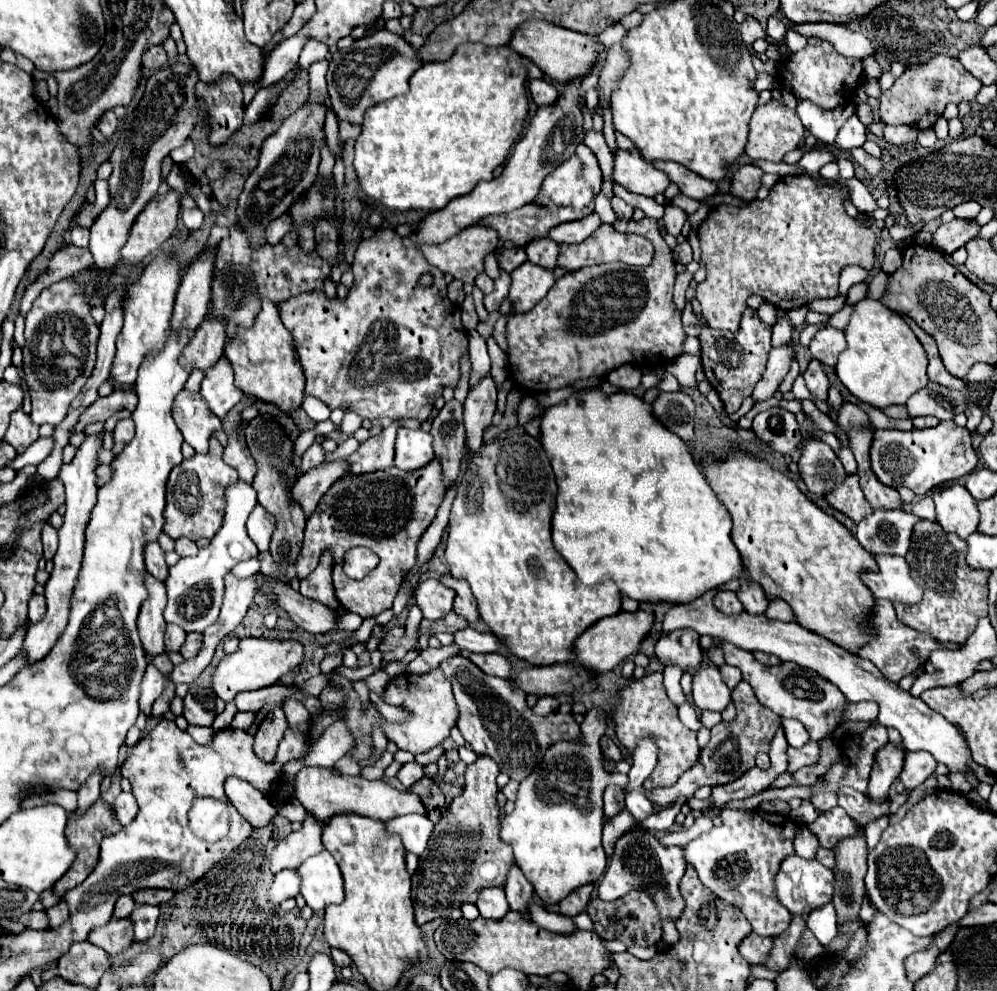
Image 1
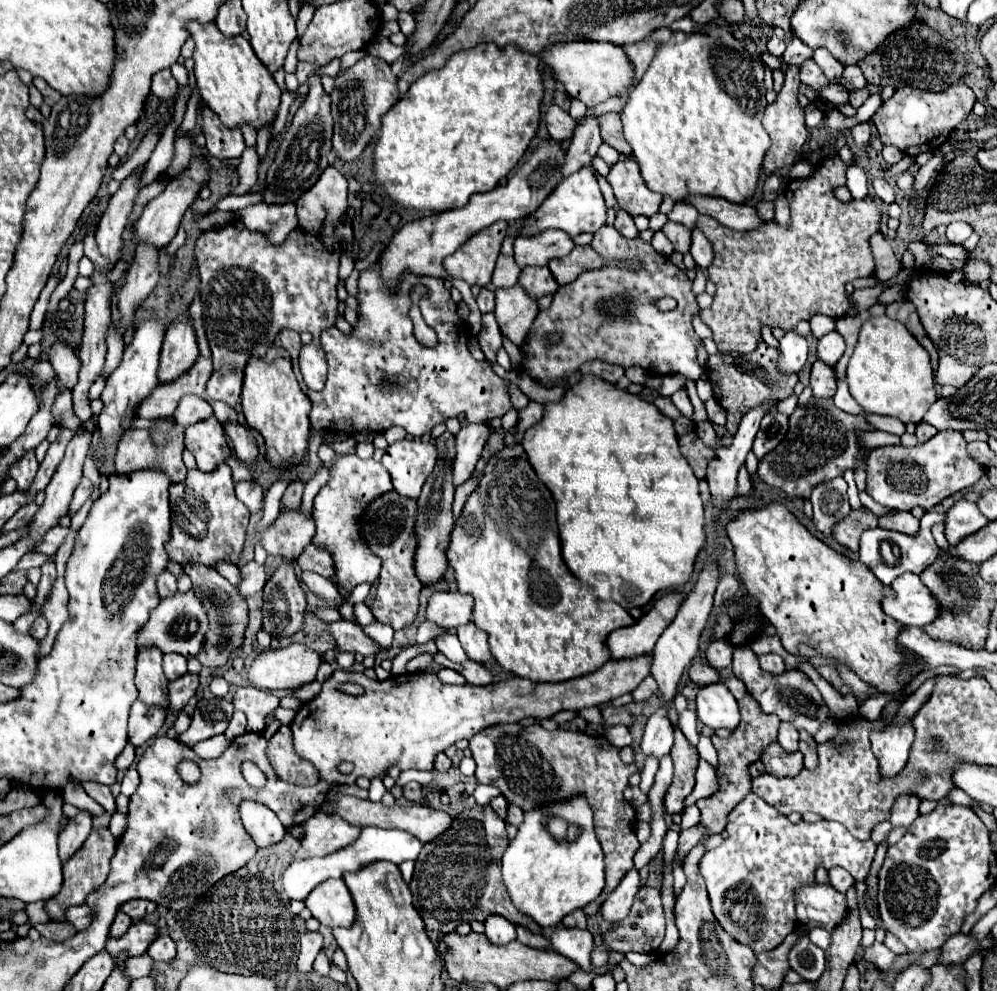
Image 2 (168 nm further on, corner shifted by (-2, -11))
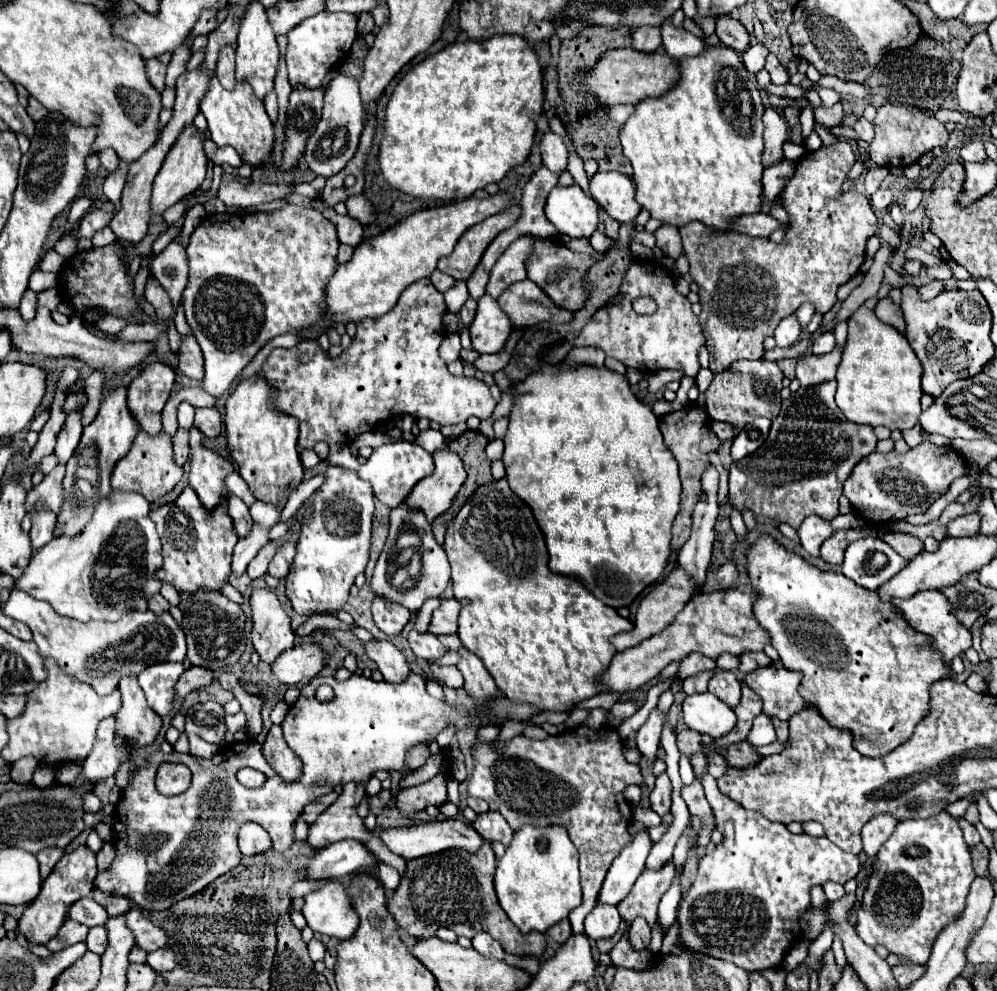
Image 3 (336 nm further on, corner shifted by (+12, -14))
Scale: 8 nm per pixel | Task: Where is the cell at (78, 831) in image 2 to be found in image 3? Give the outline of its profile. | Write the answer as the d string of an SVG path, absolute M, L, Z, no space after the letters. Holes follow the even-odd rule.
M52 848L52 850L42 850L36 858L38 858L38 864L40 864L40 876L42 876L42 880L46 880L48 878L48 874L52 872L52 868L54 868L54 864L60 860L60 856L62 856L62 850L56 850L56 848Z

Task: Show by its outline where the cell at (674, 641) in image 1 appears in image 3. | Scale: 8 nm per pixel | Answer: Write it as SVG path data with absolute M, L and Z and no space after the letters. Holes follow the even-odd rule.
M706 670L706 672L700 672L688 680L684 680L684 692L686 694L694 694L694 692L706 692L708 688L708 680L712 678L714 670Z

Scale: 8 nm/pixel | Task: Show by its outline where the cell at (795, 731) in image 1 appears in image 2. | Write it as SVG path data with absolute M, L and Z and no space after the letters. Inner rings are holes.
M780 723L778 743L786 751L798 751L798 731L796 731L796 727L790 727L790 723Z

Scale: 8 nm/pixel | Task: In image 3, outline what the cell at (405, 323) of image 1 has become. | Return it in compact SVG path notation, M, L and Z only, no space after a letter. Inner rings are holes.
M422 278L400 294L390 312L358 322L350 348L336 360L318 342L300 342L294 348L272 350L262 366L262 374L276 390L272 408L298 420L300 448L314 448L316 442L348 446L362 432L376 430L378 424L402 414L428 418L440 426L460 424L470 416L490 418L496 402L488 386L476 378L452 376L438 356L438 346L444 340L444 314L444 294L428 278Z

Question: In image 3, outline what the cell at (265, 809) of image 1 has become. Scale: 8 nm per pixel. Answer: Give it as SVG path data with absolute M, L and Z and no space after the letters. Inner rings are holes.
M246 822L240 828L238 844L240 844L240 852L244 856L254 856L254 854L260 854L260 852L266 852L272 848L268 832L260 824L254 824L254 822Z

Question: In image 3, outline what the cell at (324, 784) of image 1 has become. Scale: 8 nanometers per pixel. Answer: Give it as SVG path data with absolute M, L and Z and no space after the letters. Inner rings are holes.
M436 820L436 822L426 822L426 824L388 828L388 830L380 830L380 838L394 854L402 856L404 860L412 860L412 858L420 858L420 856L428 856L428 854L440 854L446 850L466 850L466 852L474 854L474 852L478 852L478 848L484 842L484 838L480 838L480 834L474 830L474 826L464 820L442 820L442 822Z

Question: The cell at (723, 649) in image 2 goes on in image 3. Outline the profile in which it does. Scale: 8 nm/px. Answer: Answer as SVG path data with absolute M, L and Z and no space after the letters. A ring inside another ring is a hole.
M688 654L682 662L680 662L680 668L678 668L678 678L680 680L686 680L702 670L714 670L716 668L716 662L710 660L710 658L704 658L702 654Z

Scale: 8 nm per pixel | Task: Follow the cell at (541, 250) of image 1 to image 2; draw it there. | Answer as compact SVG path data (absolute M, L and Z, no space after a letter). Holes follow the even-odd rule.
M524 267L520 273L520 285L534 299L540 299L548 293L556 293L558 289L558 283L548 267Z

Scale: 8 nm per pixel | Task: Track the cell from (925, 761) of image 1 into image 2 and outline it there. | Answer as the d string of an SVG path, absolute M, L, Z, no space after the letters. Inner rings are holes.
M914 793L898 795L892 805L892 817L890 817L892 825L908 827L918 817L918 807L920 807L920 797L916 797Z

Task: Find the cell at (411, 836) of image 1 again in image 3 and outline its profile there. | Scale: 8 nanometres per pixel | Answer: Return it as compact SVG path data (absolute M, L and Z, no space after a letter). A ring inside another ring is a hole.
M340 840L318 852L316 858L298 872L298 876L300 880L332 880L346 876L358 868L370 868L374 862L374 856L364 844L356 840Z

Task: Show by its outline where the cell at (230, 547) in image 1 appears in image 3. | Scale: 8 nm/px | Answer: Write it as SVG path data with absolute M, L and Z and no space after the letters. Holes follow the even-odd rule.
M12 592L8 604L2 606L2 612L28 624L40 654L44 658L52 658L66 674L90 684L100 696L112 694L118 688L120 678L138 676L150 664L182 662L186 658L184 634L170 612L156 616L152 610L134 610L116 622L80 622L60 616L48 602L22 592Z

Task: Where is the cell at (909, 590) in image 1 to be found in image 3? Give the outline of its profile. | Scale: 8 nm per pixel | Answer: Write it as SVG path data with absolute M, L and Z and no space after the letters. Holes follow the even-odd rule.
M920 592L916 596L912 596L910 600L892 600L892 604L904 614L904 618L910 622L910 626L926 636L930 636L934 640L934 646L944 654L944 658L950 662L954 656L964 654L970 646L972 646L972 636L970 630L964 630L964 626L960 624L960 620L954 614L952 604L948 602L948 598L942 592Z

